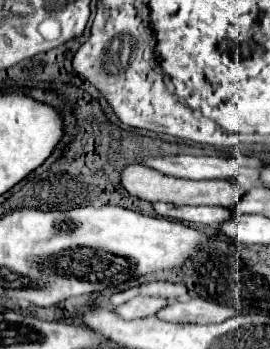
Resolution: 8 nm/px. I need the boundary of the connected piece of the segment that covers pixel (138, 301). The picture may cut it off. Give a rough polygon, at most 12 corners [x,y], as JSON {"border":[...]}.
{"border":[[135,297],[117,307],[115,313],[125,319],[155,315],[165,307],[165,299]]}

